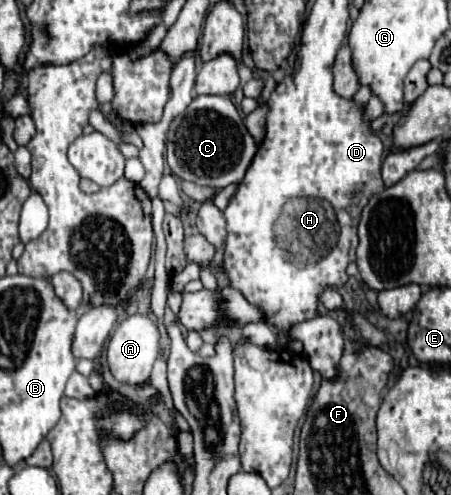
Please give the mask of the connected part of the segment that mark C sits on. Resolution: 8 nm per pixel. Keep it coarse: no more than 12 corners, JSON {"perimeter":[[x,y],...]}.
{"perimeter":[[198,95],[170,125],[180,179],[242,181],[256,143],[230,97]]}

